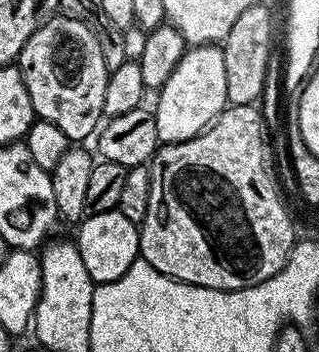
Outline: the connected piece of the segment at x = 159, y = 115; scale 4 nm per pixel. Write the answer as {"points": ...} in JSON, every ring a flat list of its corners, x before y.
{"points":[[195,45,190,49,184,51,181,61,177,65,177,69,173,69,173,73,169,77,169,81,165,81,165,85,160,87,157,92,157,98,155,105,153,104,153,112,156,119,157,137,160,144,165,143,180,143,186,139,192,139,194,135,200,135,205,128,211,126,219,114,223,112,223,108,228,106,227,94,225,93,225,57,223,56,222,46,219,45]]}

